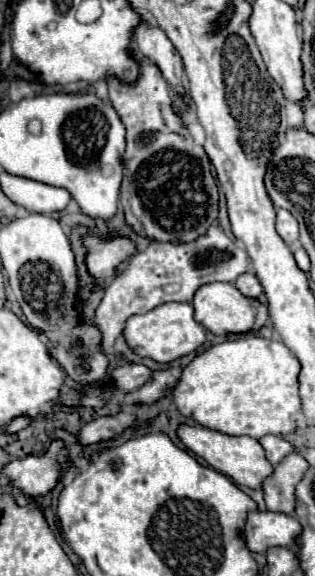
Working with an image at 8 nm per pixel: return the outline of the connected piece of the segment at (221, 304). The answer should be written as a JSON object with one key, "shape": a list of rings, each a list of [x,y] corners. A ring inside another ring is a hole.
{"shape":[[[209,283],[209,285],[203,285],[195,293],[193,309],[195,309],[195,319],[205,329],[209,329],[213,335],[259,331],[267,323],[267,319],[269,319],[267,305],[261,303],[259,299],[243,297],[243,293],[239,293],[239,289],[233,283]]]}

